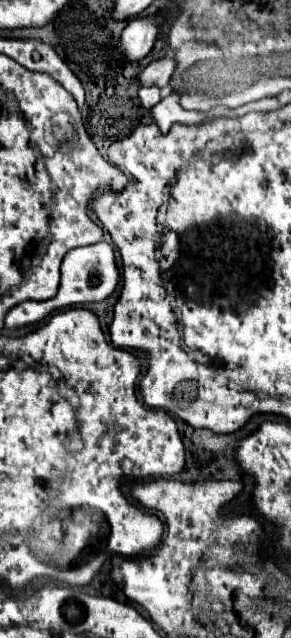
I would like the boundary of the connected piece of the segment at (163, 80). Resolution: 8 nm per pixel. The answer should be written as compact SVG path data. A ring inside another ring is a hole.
M164 57L158 59L154 63L150 63L142 73L140 73L140 83L142 85L158 85L158 87L166 87L174 75L176 69L176 59L172 57Z

